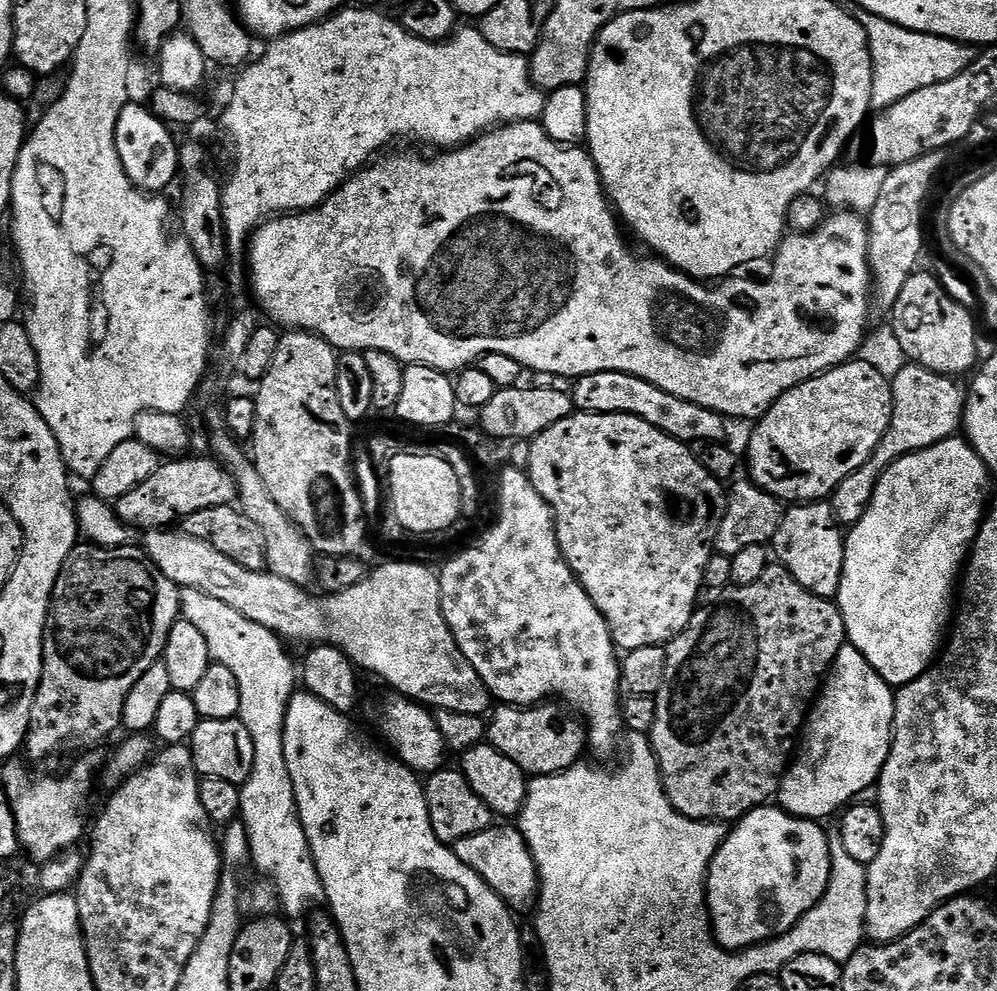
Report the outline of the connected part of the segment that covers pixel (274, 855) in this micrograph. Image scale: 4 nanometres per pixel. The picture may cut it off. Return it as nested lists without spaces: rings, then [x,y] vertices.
[[[186,588],[180,594],[180,611],[183,619],[191,622],[199,632],[208,632],[210,654],[215,663],[226,666],[234,678],[238,678],[240,691],[239,720],[250,730],[250,738],[254,738],[254,770],[250,770],[250,778],[240,790],[240,815],[246,826],[246,834],[250,842],[250,864],[261,872],[263,879],[274,889],[279,907],[284,907],[283,915],[288,918],[300,916],[303,912],[311,913],[316,903],[324,900],[322,878],[318,874],[318,866],[312,857],[312,851],[306,838],[306,830],[302,830],[302,822],[296,805],[294,786],[290,782],[290,770],[286,766],[284,753],[284,723],[288,713],[288,704],[298,688],[298,668],[288,657],[283,648],[281,637],[266,630],[266,626],[258,626],[258,622],[250,622],[238,610],[226,606],[226,602],[218,602],[218,598],[210,598],[210,594],[199,592],[196,588]]]

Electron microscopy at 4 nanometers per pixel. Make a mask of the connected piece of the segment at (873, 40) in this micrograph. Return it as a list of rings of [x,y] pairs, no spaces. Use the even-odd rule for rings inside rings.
[[[855,3],[851,5],[850,11],[868,35],[868,49],[872,55],[873,109],[883,110],[920,88],[934,86],[938,82],[962,74],[978,55],[975,47],[960,44],[950,38],[906,30],[886,18],[866,12],[862,6]]]

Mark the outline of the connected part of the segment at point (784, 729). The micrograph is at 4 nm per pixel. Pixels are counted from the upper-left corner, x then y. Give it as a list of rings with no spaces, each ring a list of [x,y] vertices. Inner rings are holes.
[[[774,562],[758,578],[758,582],[729,586],[715,597],[716,604],[697,607],[693,612],[690,622],[673,640],[666,645],[668,657],[666,658],[666,678],[662,682],[656,696],[656,715],[658,717],[653,726],[650,739],[652,752],[656,761],[660,763],[660,781],[664,784],[664,793],[668,800],[686,818],[691,820],[707,820],[709,822],[735,822],[750,810],[767,805],[768,800],[780,791],[780,784],[784,780],[784,773],[794,756],[794,749],[798,744],[797,733],[803,729],[810,705],[815,701],[822,681],[827,677],[838,650],[846,642],[844,630],[844,615],[832,600],[823,600],[801,584],[787,572],[783,564]]]

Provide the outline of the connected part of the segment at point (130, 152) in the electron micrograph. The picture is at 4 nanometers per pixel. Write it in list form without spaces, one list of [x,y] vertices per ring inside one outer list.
[[[129,102],[122,110],[122,114],[118,114],[118,126],[116,127],[116,145],[118,146],[118,158],[122,162],[122,166],[126,170],[126,174],[130,178],[130,182],[135,188],[149,194],[160,194],[172,184],[172,179],[177,179],[180,171],[180,149],[178,140],[172,137],[173,129],[169,127],[165,121],[159,116],[153,114],[151,107],[144,108],[136,102]]]

